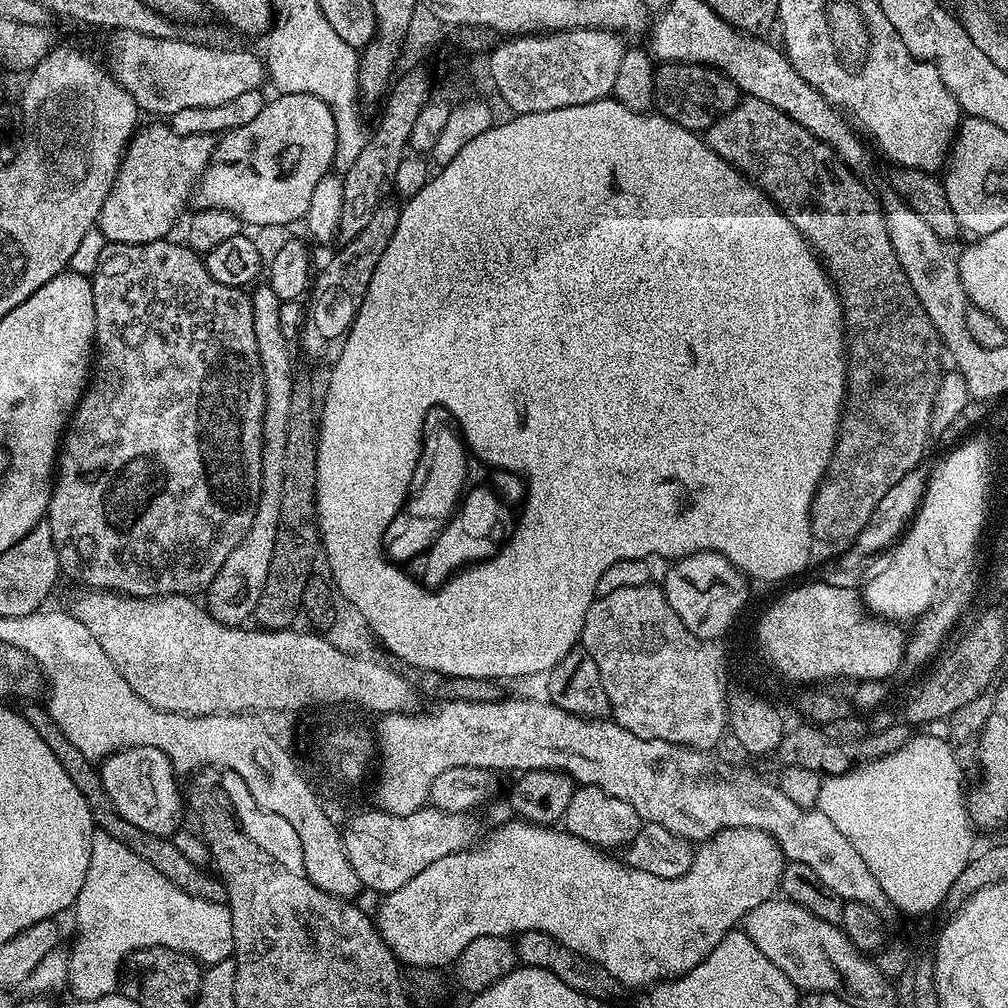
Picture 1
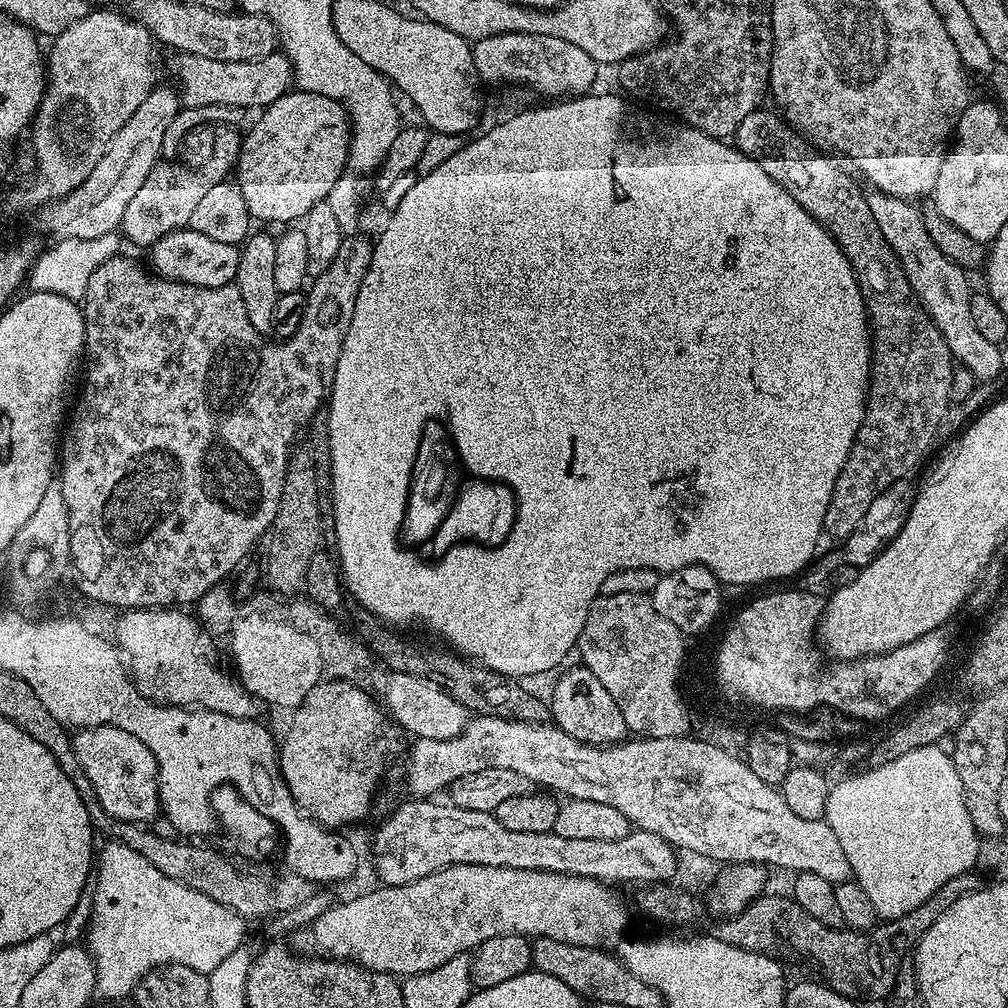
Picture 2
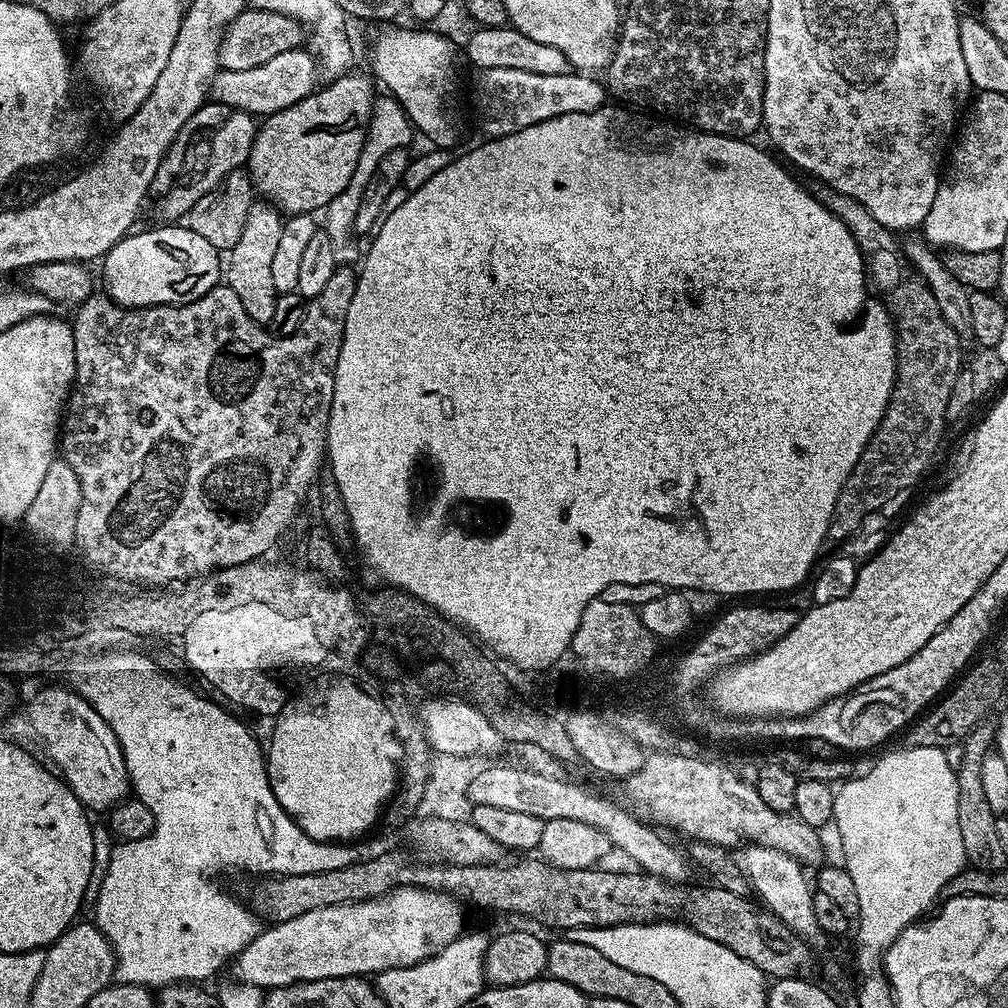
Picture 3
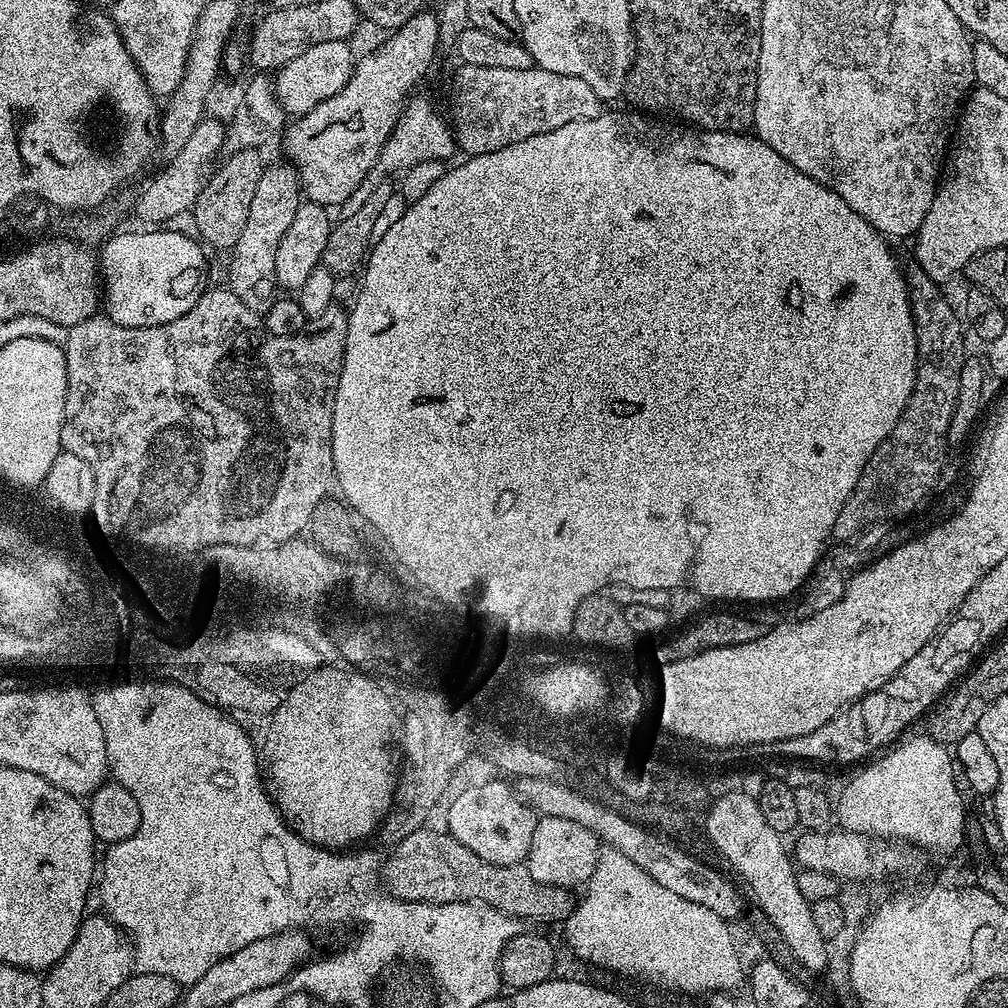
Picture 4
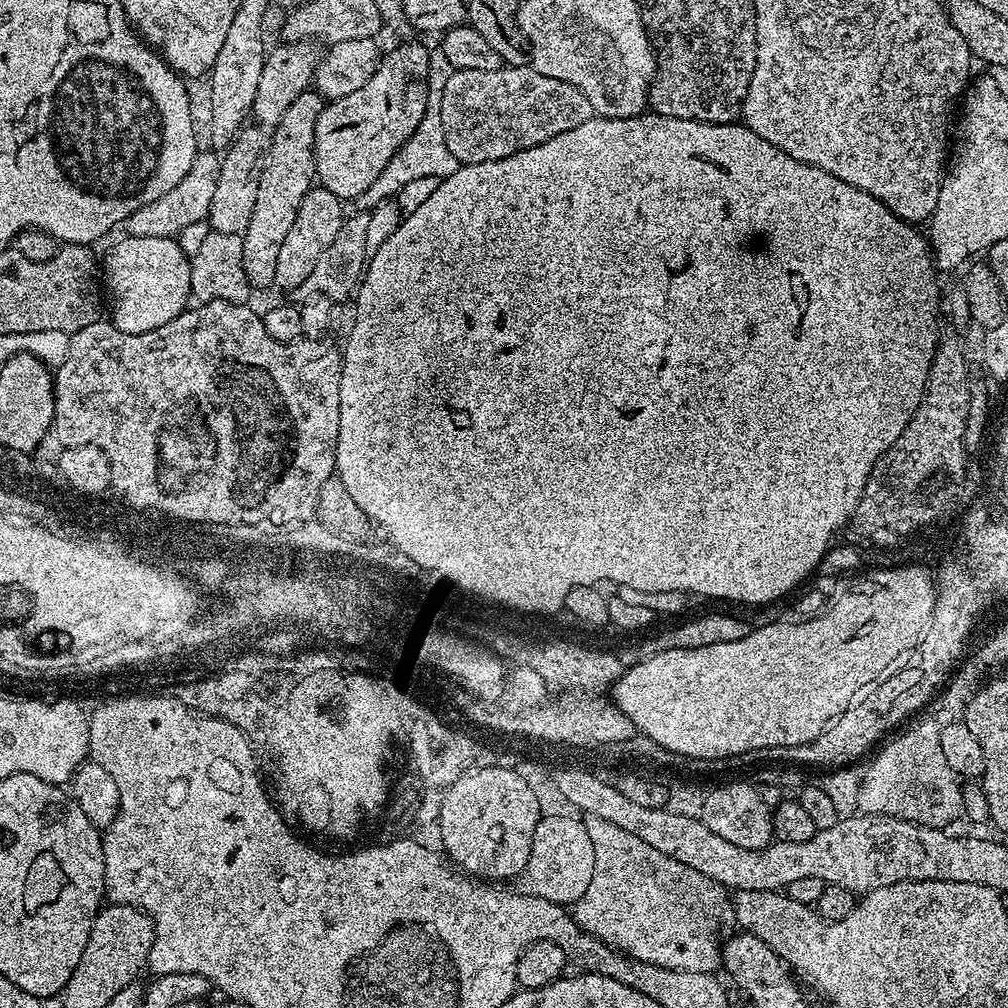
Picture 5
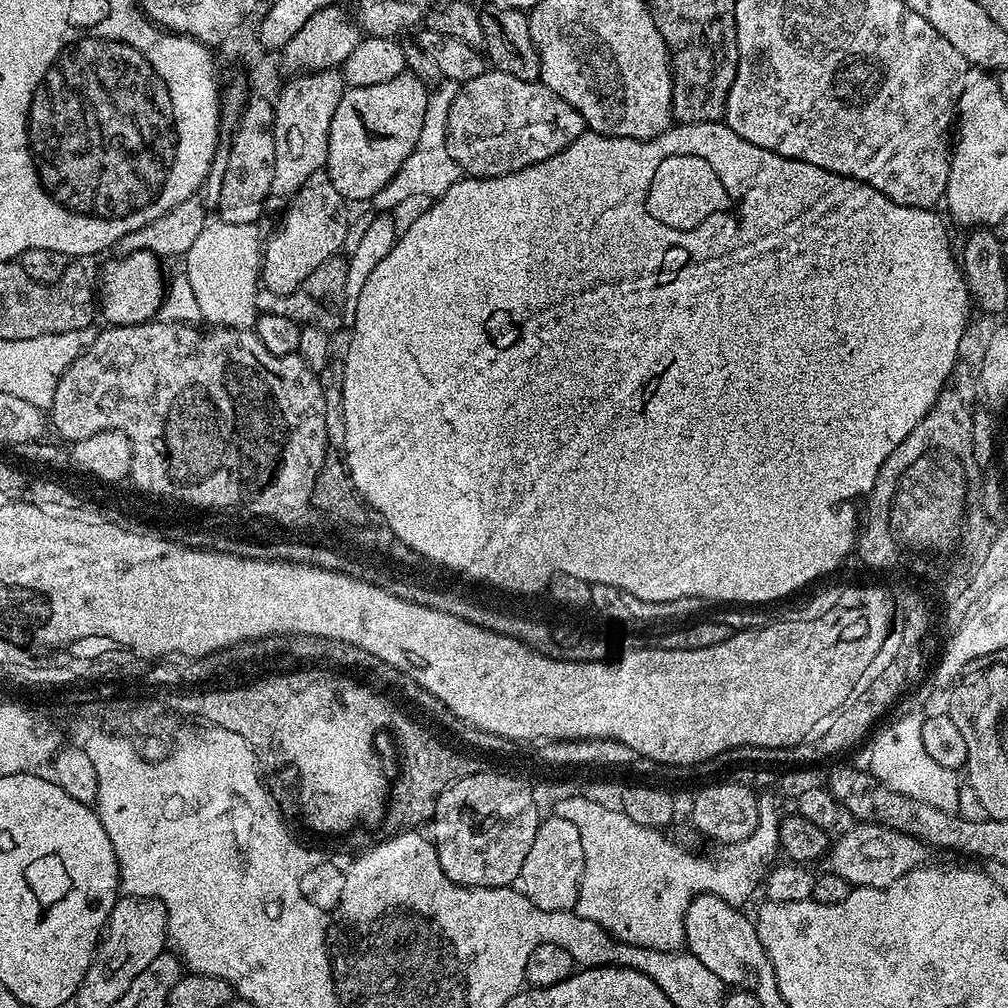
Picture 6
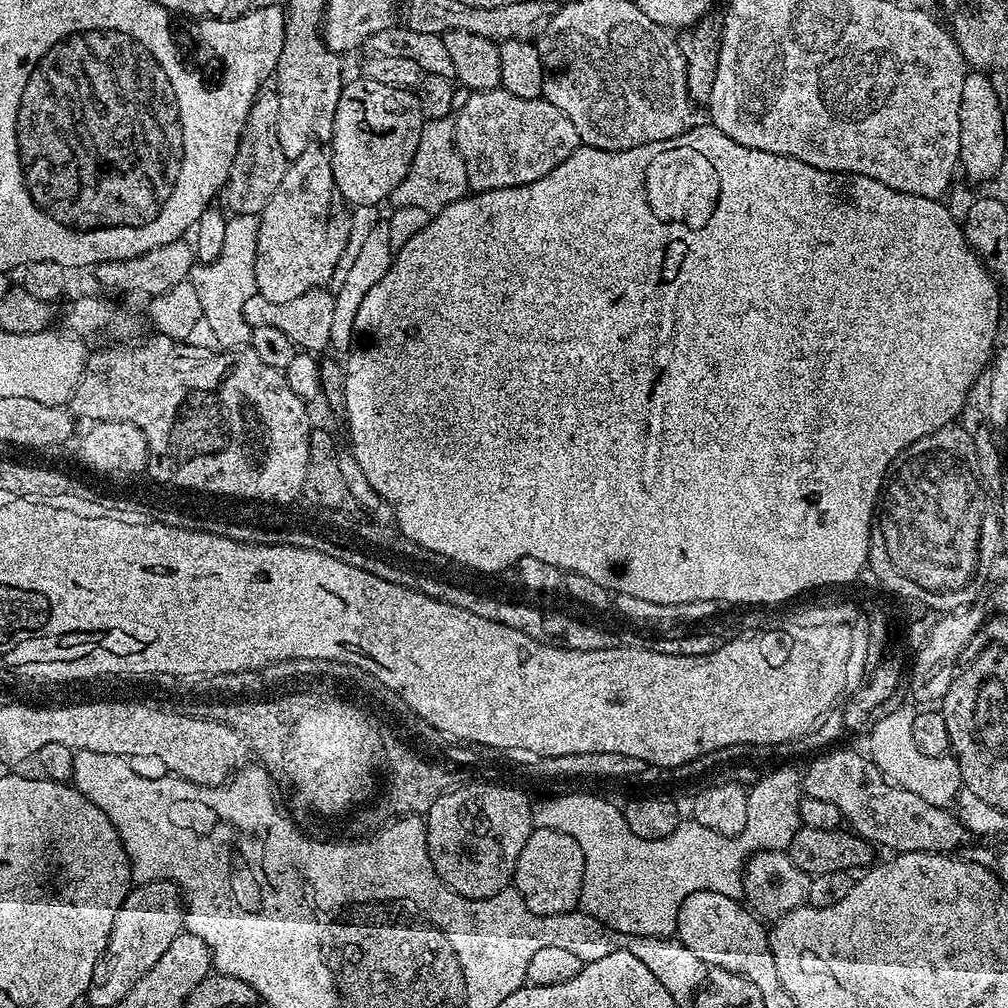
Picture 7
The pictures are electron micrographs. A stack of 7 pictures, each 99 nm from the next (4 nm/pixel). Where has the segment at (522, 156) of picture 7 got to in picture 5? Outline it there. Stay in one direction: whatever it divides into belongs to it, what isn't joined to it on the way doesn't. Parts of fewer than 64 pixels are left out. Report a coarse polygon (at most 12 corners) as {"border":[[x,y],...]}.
{"border":[[531,66],[454,70],[442,134],[461,164],[550,142],[593,115]]}

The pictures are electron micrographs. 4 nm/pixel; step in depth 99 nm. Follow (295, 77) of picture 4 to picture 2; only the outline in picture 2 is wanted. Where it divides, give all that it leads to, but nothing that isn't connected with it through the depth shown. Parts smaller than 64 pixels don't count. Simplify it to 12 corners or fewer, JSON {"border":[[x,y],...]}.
{"border":[[280,50],[250,62],[180,54],[185,108],[263,110],[294,84]]}

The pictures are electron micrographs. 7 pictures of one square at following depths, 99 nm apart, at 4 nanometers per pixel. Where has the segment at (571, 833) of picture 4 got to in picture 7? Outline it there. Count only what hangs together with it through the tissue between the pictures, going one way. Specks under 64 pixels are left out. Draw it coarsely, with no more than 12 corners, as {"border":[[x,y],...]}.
{"border":[[533,827],[515,891],[535,916],[580,908],[582,846]]}

